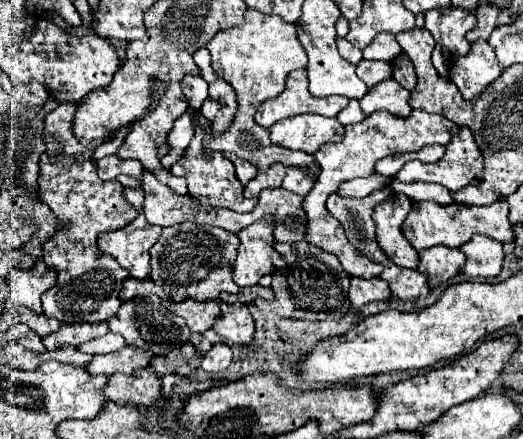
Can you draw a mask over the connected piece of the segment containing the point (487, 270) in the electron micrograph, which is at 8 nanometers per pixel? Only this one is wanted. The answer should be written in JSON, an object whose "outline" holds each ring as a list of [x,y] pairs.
{"outline":[[[476,235],[468,243],[464,243],[460,251],[466,255],[462,273],[466,273],[468,277],[492,279],[498,277],[498,273],[502,271],[504,253],[502,253],[502,243],[496,239]]]}

